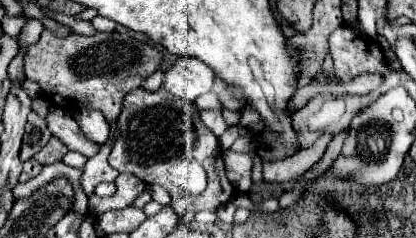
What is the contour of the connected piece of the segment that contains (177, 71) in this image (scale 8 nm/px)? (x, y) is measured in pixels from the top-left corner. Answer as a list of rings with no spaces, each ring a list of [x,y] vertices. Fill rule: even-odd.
[[[183,57],[167,71],[163,87],[179,99],[195,101],[213,87],[213,79],[215,73],[207,63],[195,57]]]

